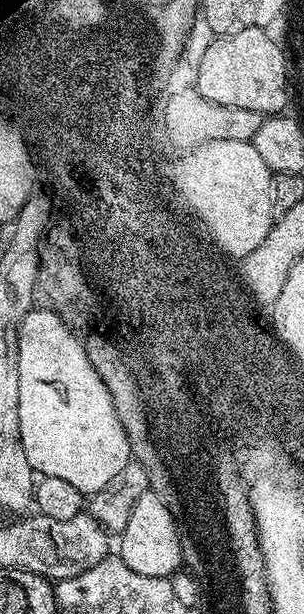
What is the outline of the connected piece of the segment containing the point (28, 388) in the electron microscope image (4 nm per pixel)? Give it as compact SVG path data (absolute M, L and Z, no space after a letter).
M30 311L24 322L18 327L18 345L20 346L20 442L24 442L24 454L38 476L61 478L64 482L76 486L84 494L93 494L100 490L115 475L124 470L131 460L130 443L120 426L120 418L114 408L110 408L110 399L106 397L106 388L98 384L98 376L90 372L82 348L70 340L70 332L46 316L46 312Z

